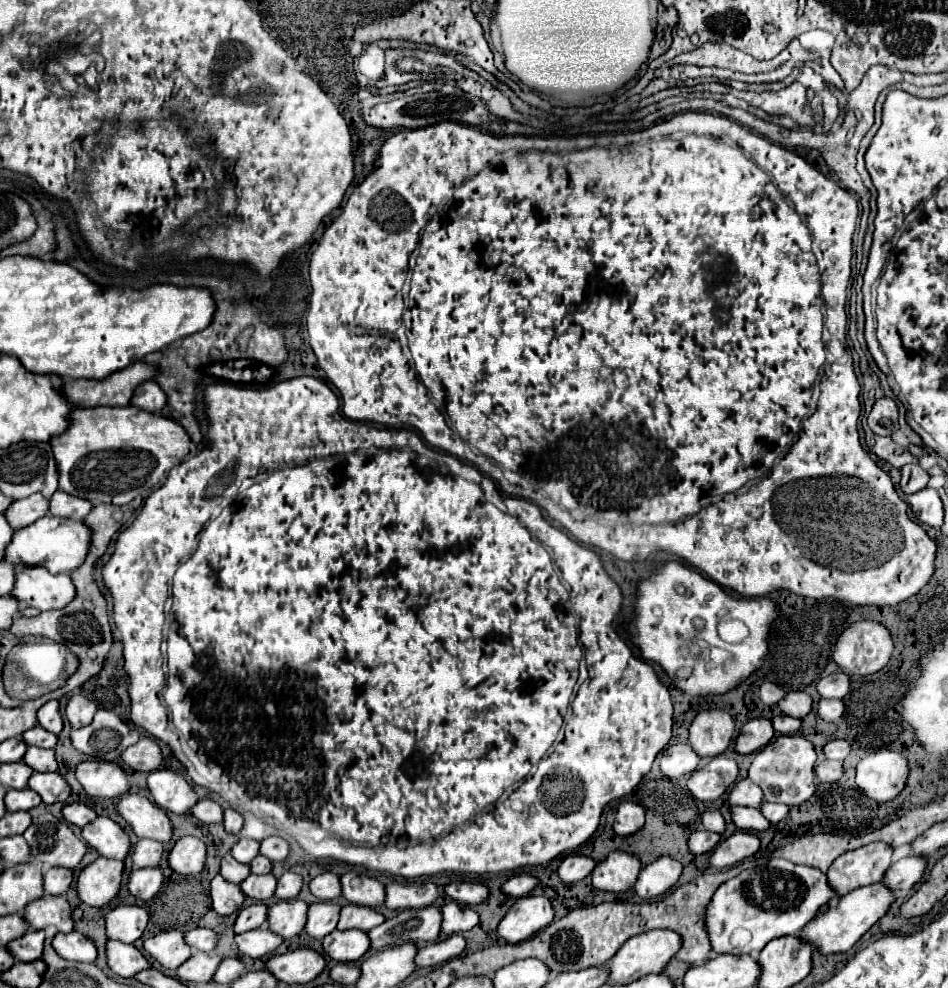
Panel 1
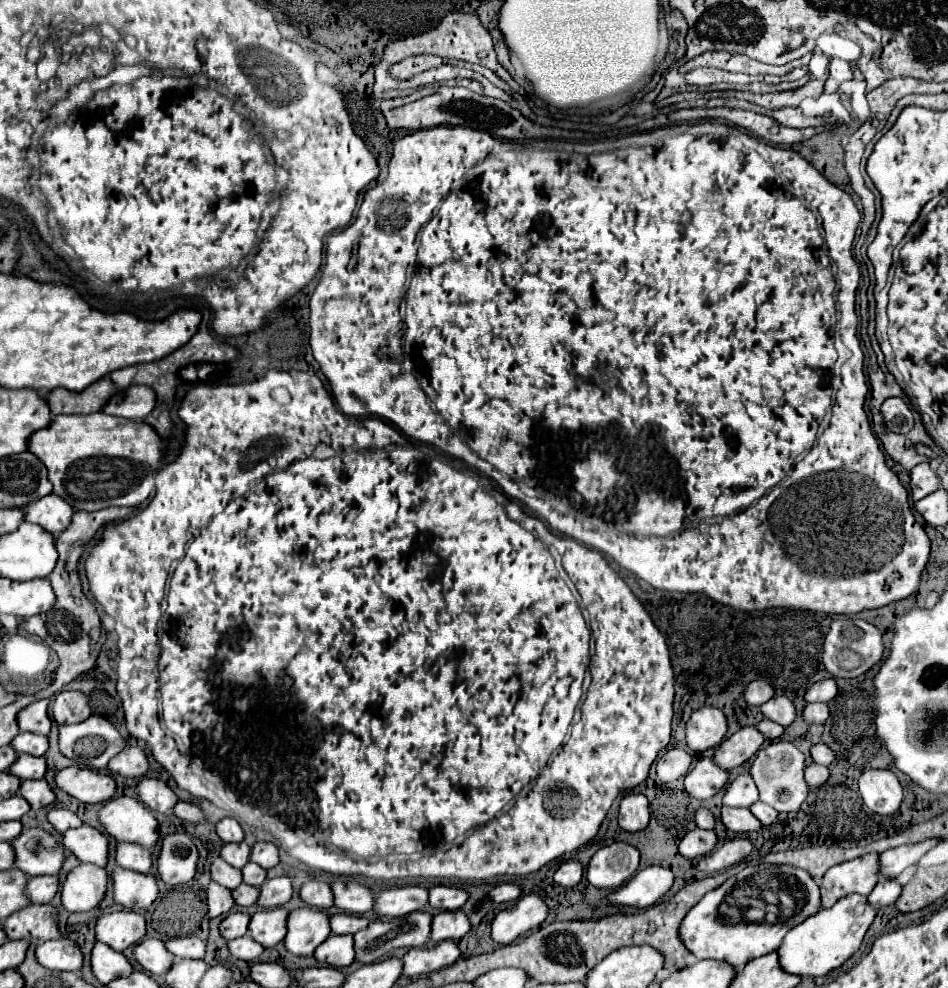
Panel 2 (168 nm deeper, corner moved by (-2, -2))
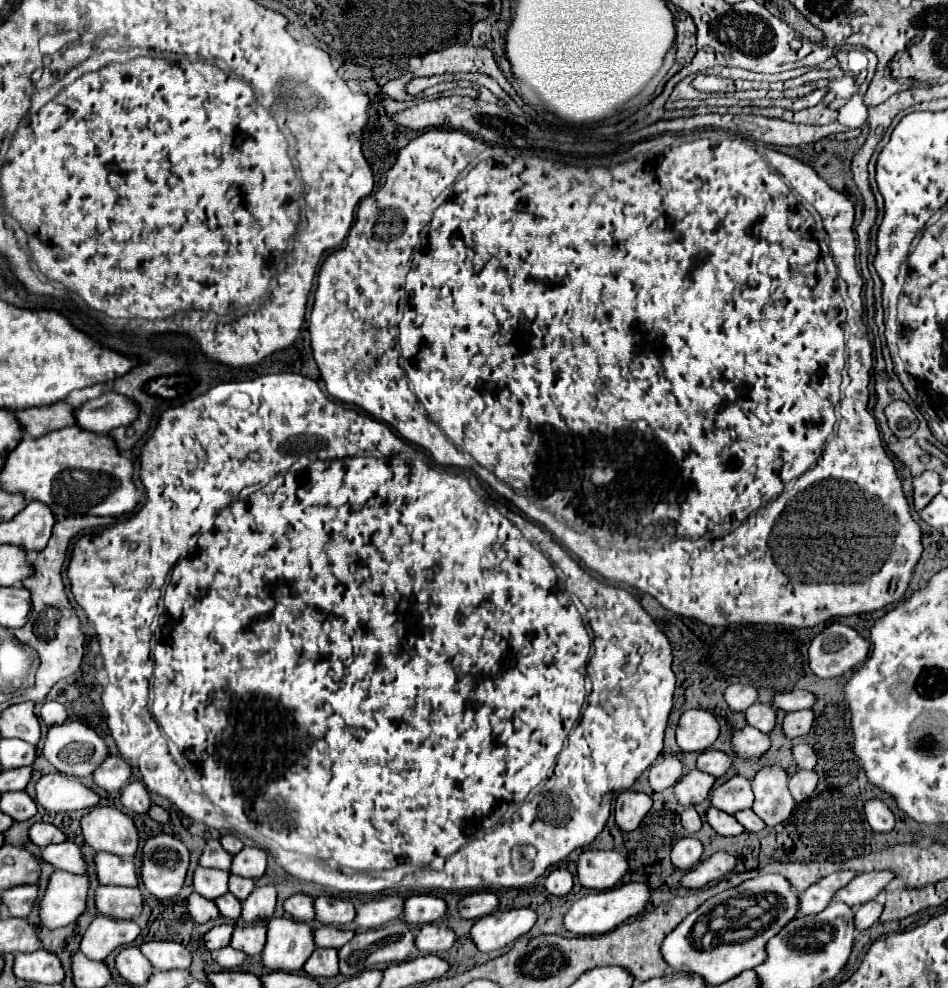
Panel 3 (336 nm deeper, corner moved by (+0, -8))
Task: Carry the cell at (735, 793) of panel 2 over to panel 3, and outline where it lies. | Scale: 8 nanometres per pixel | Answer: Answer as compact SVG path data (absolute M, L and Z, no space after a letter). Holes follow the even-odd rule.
M745 776L729 778L725 784L721 784L713 790L711 804L717 810L723 810L727 814L735 814L739 810L751 808L751 804L753 804L751 782Z

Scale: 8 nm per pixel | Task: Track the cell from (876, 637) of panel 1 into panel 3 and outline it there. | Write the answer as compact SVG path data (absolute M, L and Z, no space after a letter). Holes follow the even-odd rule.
M831 624L811 640L809 668L819 678L839 678L861 666L869 654L869 642L845 624Z

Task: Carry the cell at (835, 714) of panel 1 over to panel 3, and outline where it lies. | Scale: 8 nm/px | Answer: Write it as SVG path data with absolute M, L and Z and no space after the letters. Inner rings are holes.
M797 710L797 712L789 712L783 718L783 734L787 738L797 738L797 736L805 736L813 726L813 712L811 710Z

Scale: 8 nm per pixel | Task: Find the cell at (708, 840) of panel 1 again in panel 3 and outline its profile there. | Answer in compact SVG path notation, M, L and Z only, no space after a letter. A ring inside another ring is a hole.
M683 838L683 840L679 840L673 846L673 850L671 850L671 862L679 870L689 870L689 868L693 868L699 862L701 854L703 854L703 846L701 846L699 840L695 840L695 838Z

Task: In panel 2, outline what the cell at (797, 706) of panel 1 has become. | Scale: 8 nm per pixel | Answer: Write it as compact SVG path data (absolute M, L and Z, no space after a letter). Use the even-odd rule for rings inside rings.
M773 696L769 702L765 702L761 706L761 712L765 714L765 718L769 718L781 726L789 726L797 718L795 704L787 696Z

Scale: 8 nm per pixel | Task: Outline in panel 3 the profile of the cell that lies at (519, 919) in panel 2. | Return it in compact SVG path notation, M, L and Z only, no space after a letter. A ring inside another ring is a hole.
M531 908L493 912L479 918L471 928L471 940L481 952L493 952L515 938L527 934L535 924L537 914Z

